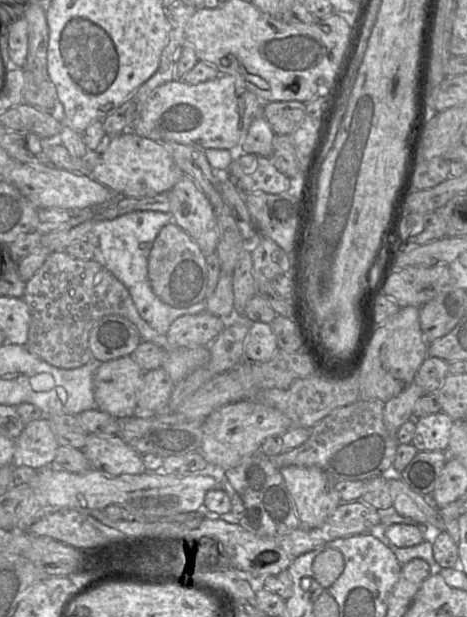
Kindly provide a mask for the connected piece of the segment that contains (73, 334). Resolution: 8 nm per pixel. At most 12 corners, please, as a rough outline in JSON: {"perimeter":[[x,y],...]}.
{"perimeter":[[51,253],[26,282],[24,346],[57,368],[93,360],[89,334],[124,317],[175,347],[141,318],[96,260]]}

